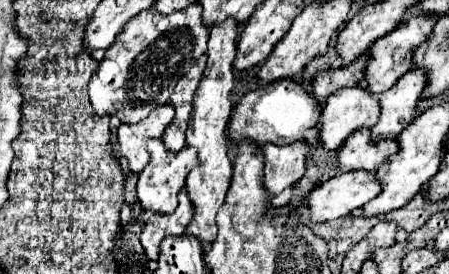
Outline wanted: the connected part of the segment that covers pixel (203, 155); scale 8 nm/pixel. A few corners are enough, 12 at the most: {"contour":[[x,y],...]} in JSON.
{"contour":[[239,25],[209,31],[187,147],[187,235],[203,253],[231,185],[227,123]]}

